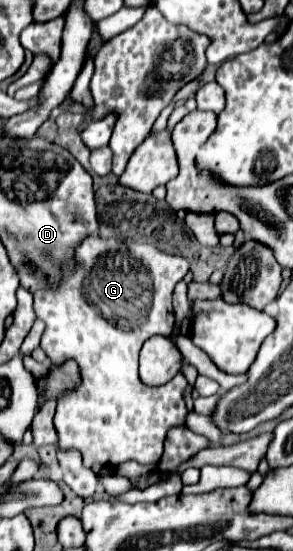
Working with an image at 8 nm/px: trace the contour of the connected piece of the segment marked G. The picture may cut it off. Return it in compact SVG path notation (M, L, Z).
M90 235L88 239L84 239L84 243L76 249L76 259L82 261L82 267L76 269L66 269L64 273L64 281L60 283L60 287L56 291L36 291L34 295L34 311L38 315L38 319L42 319L46 323L46 331L42 335L42 349L46 351L46 355L50 357L52 363L62 363L64 359L74 359L80 365L82 371L82 385L78 387L78 391L68 393L66 399L58 401L56 407L56 415L54 415L54 425L58 431L58 447L62 451L70 451L76 449L82 453L82 461L86 469L92 469L94 465L102 465L102 467L118 467L126 461L136 461L140 465L156 465L164 453L164 441L166 441L166 433L172 427L186 427L186 401L184 401L184 391L189 386L182 372L178 372L175 377L160 387L150 387L144 385L140 375L138 375L138 353L140 347L146 339L150 339L152 335L170 335L172 327L174 327L174 307L172 307L172 293L174 293L174 285L188 273L190 265L186 257L178 257L178 255L168 255L162 253L160 249L156 249L154 245L148 243L138 243L138 241L116 241L116 239L102 239L98 235Z

